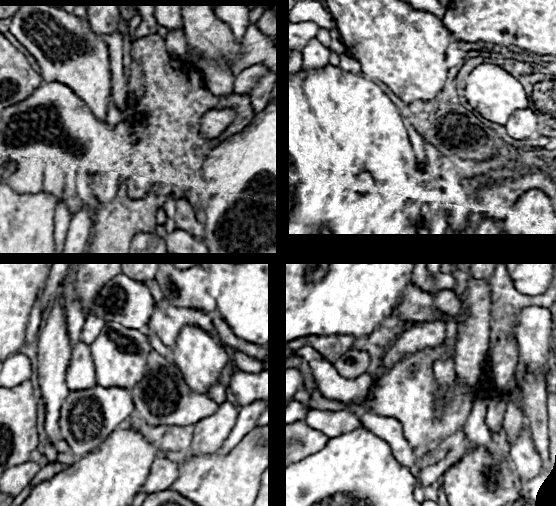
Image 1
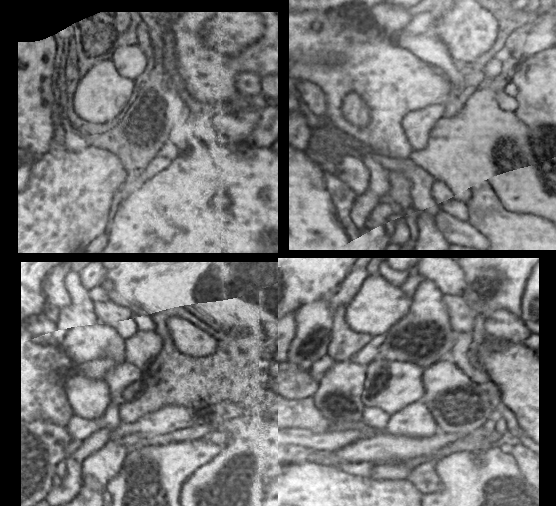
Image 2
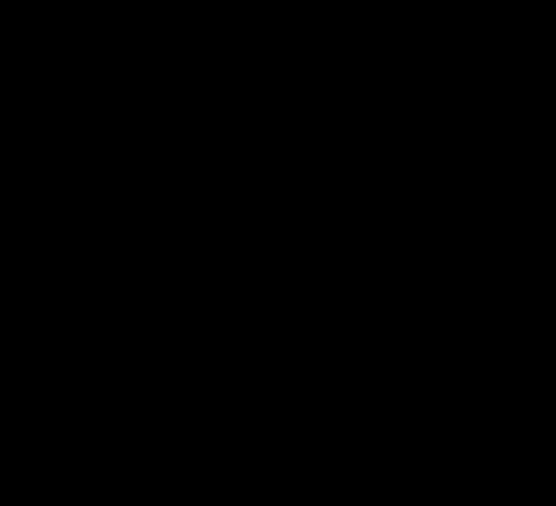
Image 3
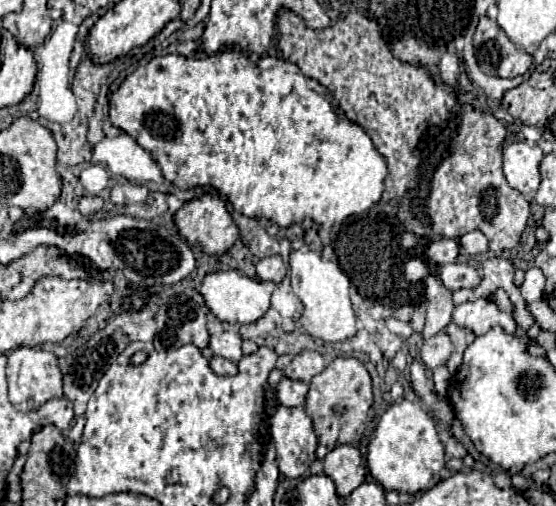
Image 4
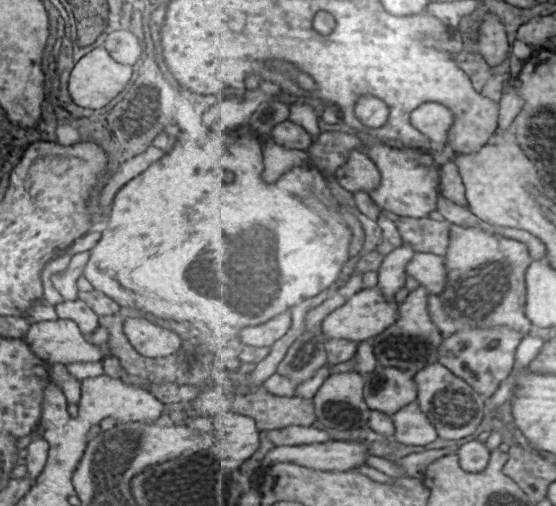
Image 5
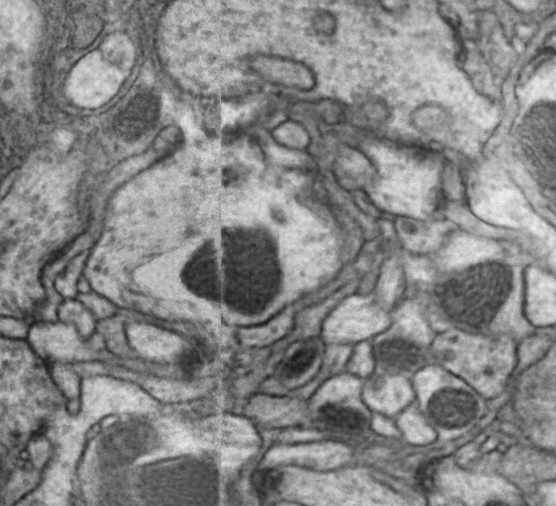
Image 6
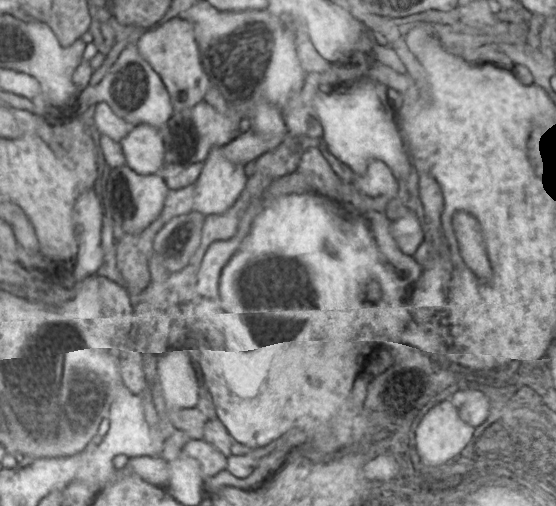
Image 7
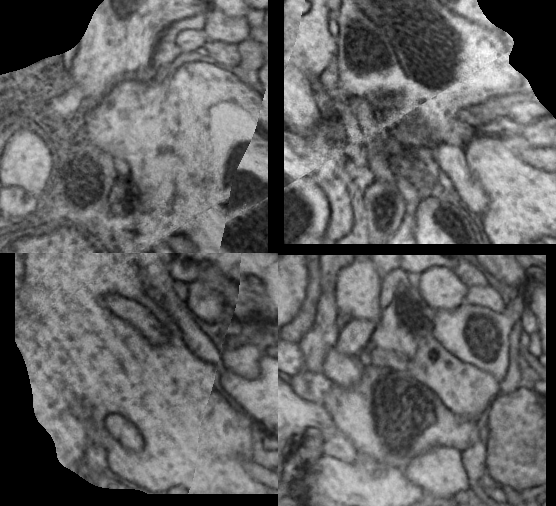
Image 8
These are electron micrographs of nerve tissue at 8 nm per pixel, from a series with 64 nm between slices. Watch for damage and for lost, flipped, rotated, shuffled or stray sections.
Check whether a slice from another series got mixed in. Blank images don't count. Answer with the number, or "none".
4

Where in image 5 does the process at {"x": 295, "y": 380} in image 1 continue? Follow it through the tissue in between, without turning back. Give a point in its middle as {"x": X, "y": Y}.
{"x": 393, "y": 275}

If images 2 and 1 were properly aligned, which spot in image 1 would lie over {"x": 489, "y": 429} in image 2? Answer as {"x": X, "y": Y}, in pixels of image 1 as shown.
{"x": 57, "y": 440}

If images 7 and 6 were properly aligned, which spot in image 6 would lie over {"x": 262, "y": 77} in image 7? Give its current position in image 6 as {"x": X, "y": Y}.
{"x": 455, "y": 275}

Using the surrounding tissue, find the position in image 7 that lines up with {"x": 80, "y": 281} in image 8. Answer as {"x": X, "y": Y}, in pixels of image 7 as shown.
{"x": 505, "y": 309}

